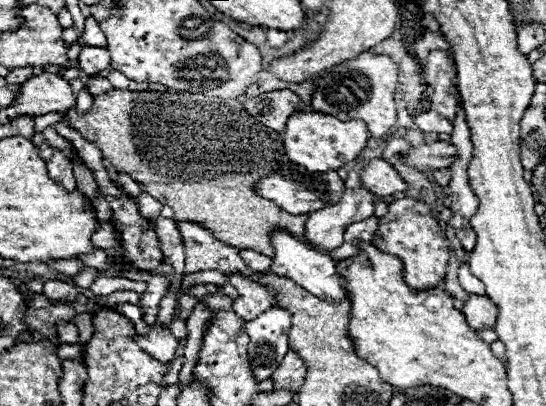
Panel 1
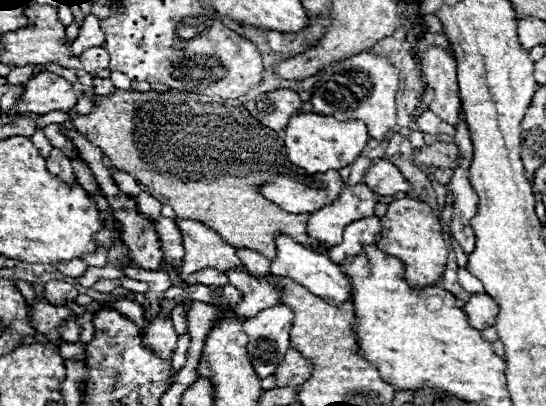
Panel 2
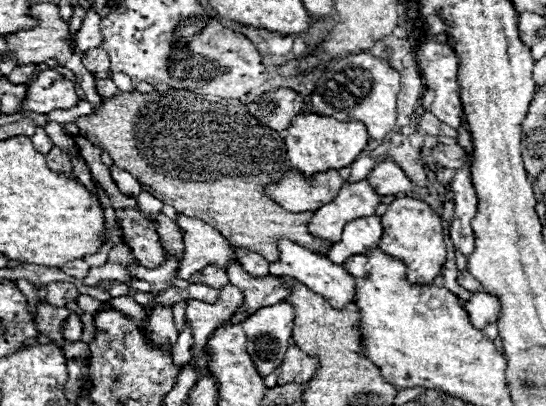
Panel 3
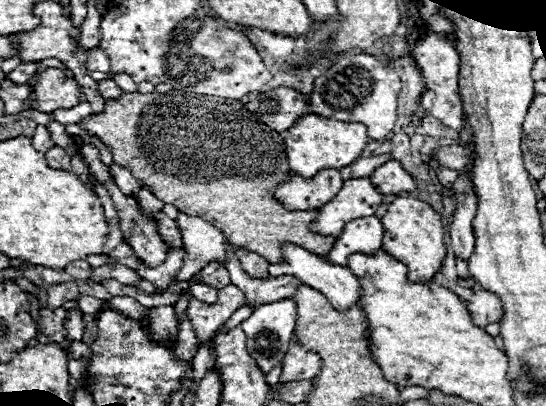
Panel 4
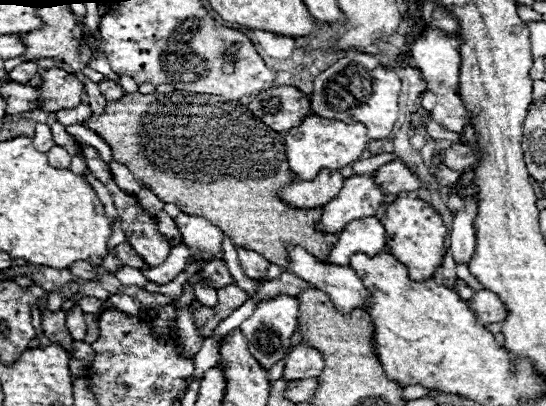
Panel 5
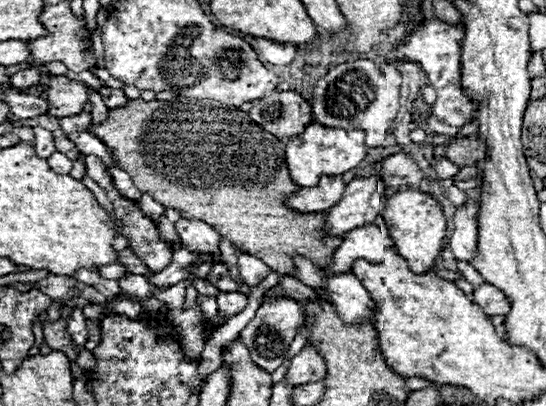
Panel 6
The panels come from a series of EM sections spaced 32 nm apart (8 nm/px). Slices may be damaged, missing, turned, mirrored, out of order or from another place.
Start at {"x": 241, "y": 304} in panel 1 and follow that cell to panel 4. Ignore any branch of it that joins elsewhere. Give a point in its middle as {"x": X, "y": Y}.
{"x": 258, "y": 291}

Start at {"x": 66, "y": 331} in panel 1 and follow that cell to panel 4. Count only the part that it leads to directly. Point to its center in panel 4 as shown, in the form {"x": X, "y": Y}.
{"x": 75, "y": 325}

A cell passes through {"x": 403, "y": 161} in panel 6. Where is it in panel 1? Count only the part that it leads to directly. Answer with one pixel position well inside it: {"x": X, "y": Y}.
{"x": 380, "y": 177}

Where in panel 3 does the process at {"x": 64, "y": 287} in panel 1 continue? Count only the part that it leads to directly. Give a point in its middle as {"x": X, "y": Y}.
{"x": 60, "y": 293}

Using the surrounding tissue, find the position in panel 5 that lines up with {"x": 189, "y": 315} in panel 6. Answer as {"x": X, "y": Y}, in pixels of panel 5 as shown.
{"x": 189, "y": 309}

